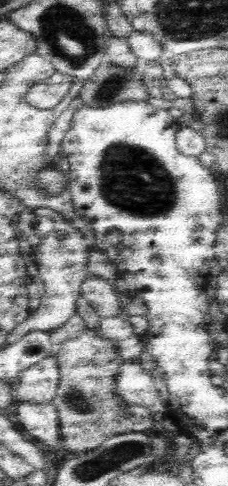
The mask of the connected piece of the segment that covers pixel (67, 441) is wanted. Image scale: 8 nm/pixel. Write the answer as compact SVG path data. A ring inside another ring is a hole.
M95 327L86 329L82 337L66 341L55 350L60 364L59 386L53 401L60 426L60 449L57 454L61 457L57 459L58 463L86 451L96 450L104 441L116 435L134 431L156 434L158 423L150 417L151 413L142 413L142 423L132 423L132 417L120 417L118 400L112 394L112 383L116 369L124 359L113 343L104 341L95 334Z

